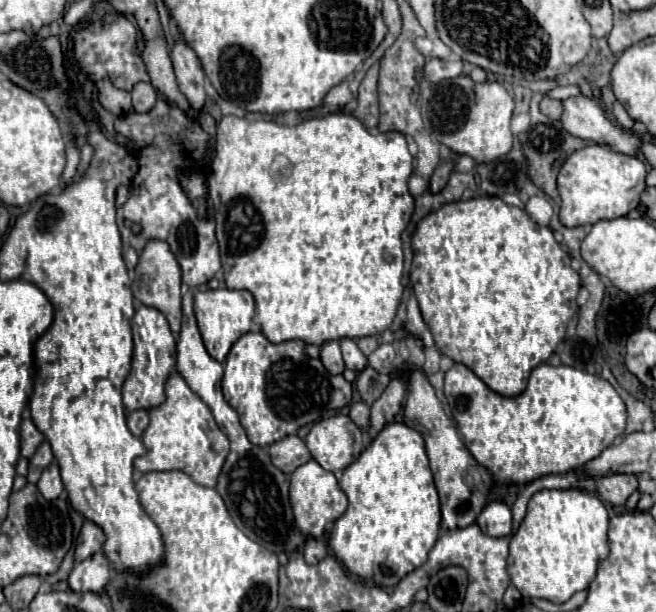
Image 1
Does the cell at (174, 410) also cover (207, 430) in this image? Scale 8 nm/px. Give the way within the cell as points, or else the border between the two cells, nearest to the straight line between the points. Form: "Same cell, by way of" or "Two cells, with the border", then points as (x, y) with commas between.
Same cell, by way of (195, 415), (207, 429)

